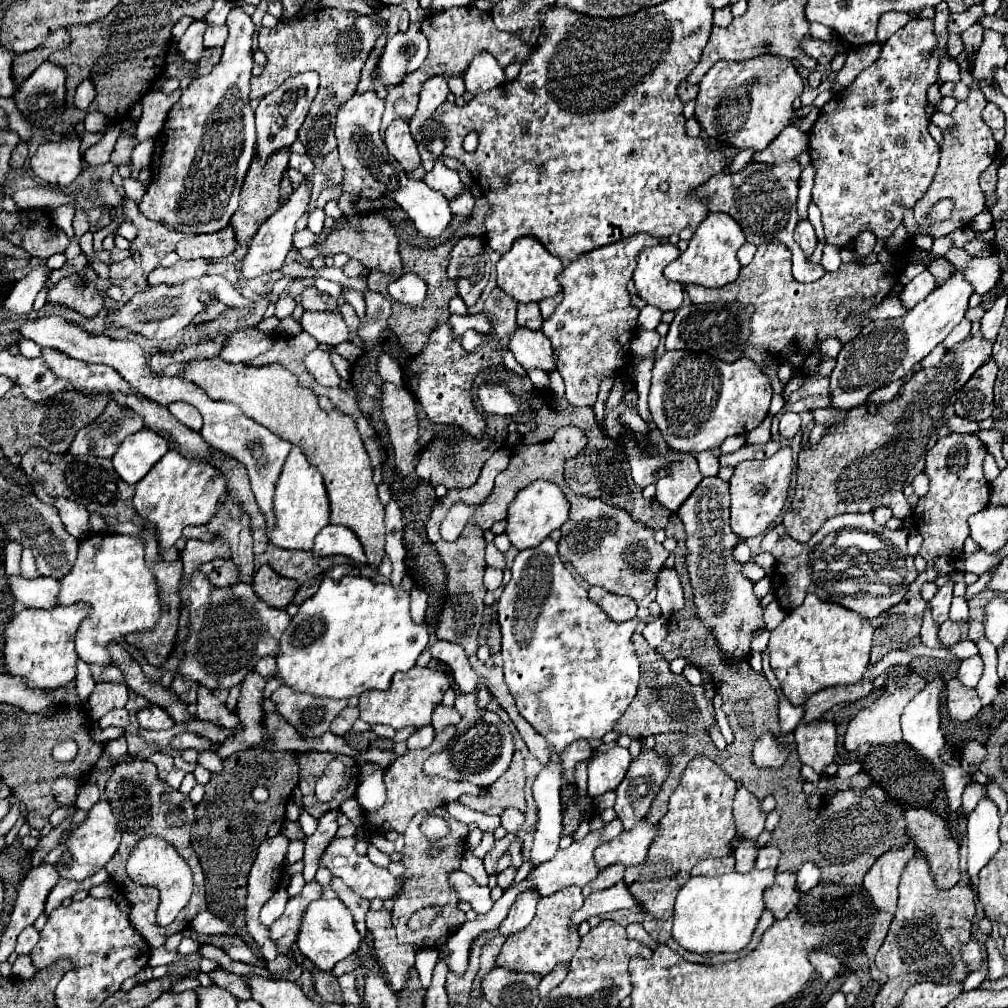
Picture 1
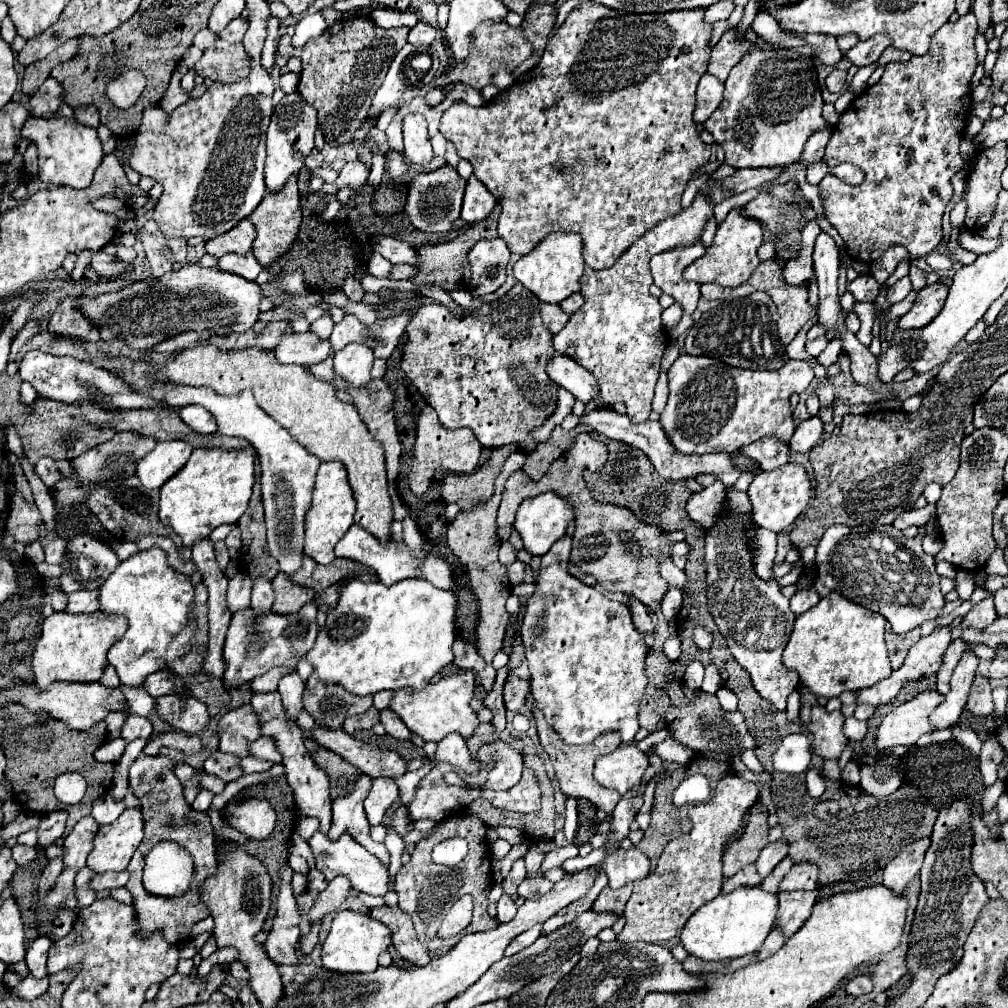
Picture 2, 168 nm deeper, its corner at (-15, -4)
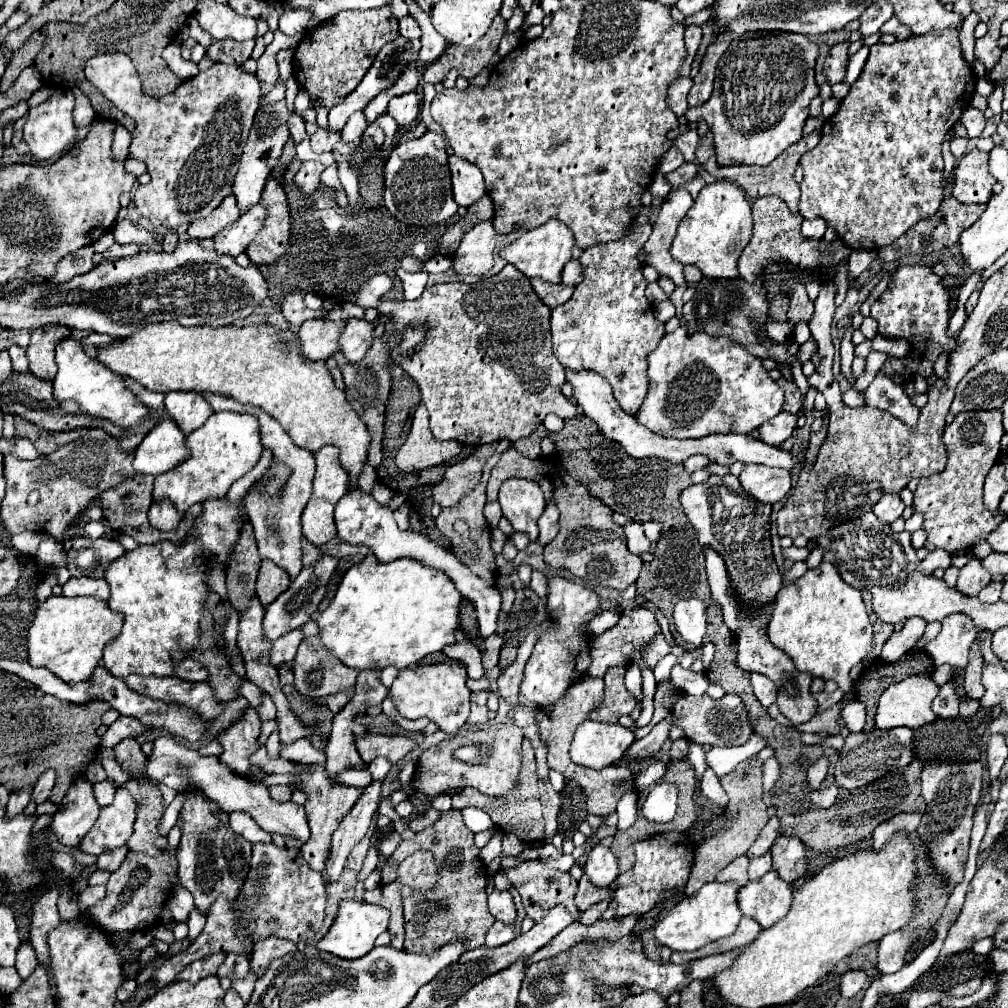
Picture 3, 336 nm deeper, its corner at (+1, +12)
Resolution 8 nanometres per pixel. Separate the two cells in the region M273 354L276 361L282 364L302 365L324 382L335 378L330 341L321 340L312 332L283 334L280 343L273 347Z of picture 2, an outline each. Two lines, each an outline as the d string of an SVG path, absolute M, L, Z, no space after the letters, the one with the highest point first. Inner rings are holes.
M306 331L303 333L290 332L289 334L283 334L280 339L280 343L273 347L273 354L276 361L282 364L294 364L294 365L312 365L327 360L329 356L332 356L333 351L329 340L321 340L312 332Z
M329 356L327 360L312 365L304 365L304 369L309 370L313 376L324 382L328 382L335 378L333 372L333 357Z

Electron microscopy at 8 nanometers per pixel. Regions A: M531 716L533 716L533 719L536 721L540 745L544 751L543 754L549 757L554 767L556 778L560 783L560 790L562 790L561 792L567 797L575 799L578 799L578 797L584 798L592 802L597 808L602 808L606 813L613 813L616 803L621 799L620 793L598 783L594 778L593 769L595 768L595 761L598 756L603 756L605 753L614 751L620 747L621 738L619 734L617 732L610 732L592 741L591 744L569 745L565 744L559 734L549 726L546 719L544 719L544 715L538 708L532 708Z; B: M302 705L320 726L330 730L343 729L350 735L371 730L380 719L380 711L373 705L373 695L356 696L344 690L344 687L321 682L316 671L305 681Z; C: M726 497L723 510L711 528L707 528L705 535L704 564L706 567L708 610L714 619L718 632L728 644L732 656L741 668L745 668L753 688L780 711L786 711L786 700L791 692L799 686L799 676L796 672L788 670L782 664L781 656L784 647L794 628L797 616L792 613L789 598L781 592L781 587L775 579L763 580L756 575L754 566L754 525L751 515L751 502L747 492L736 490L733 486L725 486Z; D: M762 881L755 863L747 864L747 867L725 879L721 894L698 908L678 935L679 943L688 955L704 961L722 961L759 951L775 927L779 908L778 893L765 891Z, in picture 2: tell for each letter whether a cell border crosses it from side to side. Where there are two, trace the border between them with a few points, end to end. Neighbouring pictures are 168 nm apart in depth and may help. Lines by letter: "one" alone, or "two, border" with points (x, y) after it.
A: one
B: two, border (373, 705), (363, 712), (351, 715), (341, 725), (342, 728)
C: one
D: two, border (760, 885), (740, 885), (730, 891), (721, 893)

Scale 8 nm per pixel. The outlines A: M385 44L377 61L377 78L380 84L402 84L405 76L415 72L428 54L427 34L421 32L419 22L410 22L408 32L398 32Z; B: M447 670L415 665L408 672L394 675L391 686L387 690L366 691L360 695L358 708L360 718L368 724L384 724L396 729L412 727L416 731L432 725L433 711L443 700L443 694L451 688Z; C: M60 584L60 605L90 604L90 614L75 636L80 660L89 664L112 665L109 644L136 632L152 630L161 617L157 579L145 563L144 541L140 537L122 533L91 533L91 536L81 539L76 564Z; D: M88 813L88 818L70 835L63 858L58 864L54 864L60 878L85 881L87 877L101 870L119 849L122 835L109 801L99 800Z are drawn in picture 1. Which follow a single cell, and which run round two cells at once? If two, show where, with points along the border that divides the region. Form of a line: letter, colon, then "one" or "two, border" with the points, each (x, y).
A: one
B: one
C: one
D: one

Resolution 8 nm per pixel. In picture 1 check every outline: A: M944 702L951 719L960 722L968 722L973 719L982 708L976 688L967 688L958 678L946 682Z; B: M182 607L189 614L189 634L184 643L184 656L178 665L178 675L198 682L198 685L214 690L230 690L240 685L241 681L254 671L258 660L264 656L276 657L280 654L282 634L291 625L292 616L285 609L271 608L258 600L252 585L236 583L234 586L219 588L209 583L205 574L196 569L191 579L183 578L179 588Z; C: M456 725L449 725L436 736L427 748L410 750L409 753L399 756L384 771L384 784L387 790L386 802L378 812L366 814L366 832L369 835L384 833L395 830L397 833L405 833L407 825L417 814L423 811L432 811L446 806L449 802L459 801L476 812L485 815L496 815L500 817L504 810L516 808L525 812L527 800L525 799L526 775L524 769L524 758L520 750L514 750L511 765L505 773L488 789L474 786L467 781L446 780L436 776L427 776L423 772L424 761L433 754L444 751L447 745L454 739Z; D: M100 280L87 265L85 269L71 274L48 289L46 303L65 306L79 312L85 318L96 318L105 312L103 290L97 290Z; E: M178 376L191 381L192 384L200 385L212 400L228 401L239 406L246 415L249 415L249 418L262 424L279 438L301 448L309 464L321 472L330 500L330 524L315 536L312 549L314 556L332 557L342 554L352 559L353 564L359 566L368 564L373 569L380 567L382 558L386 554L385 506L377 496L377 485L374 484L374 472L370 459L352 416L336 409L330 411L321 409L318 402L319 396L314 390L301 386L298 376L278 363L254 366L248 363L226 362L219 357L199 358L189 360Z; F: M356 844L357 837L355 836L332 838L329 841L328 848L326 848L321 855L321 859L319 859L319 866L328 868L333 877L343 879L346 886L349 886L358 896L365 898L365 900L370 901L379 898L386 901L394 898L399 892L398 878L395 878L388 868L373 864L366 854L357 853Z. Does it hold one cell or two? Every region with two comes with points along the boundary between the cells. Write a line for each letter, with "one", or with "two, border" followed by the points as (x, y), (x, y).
A: one
B: one
C: two, border (488, 789), (485, 794), (480, 795), (464, 793), (458, 800)
D: one
E: two, border (330, 523), (344, 524), (356, 536), (368, 563)
F: one

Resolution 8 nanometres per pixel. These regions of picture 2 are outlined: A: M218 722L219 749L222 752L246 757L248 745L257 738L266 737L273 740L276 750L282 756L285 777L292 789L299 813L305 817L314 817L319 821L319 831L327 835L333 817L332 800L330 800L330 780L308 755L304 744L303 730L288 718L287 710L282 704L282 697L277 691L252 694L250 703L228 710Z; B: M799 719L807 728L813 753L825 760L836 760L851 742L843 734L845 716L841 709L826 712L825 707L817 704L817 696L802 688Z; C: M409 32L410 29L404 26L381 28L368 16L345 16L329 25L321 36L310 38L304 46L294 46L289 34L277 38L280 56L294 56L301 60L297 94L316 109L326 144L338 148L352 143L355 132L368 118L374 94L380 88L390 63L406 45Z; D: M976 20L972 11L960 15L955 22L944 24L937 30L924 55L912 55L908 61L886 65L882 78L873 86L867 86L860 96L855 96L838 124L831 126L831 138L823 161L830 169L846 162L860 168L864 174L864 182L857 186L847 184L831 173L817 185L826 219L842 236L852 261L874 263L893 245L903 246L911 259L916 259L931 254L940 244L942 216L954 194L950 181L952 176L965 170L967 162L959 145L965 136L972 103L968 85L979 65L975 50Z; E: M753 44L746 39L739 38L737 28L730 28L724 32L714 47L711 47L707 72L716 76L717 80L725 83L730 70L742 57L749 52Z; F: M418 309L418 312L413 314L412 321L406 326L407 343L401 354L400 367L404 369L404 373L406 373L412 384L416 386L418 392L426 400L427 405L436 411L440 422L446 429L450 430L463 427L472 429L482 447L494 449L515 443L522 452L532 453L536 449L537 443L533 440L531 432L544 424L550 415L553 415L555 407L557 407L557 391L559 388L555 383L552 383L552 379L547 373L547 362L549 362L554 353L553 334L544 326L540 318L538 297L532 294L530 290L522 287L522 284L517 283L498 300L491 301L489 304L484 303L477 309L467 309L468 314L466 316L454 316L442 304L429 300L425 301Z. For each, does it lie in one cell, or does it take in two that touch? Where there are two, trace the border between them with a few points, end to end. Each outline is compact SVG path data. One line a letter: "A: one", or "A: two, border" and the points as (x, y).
A: two, border (250, 703), (251, 709), (258, 719), (261, 736)
B: one
C: one
D: one
E: one
F: one

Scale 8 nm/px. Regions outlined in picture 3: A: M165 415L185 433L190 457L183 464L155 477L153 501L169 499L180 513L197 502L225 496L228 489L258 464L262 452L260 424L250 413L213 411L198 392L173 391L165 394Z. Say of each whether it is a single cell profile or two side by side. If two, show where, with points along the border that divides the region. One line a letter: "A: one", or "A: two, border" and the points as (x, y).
A: two, border (215, 413), (202, 425), (185, 435)

